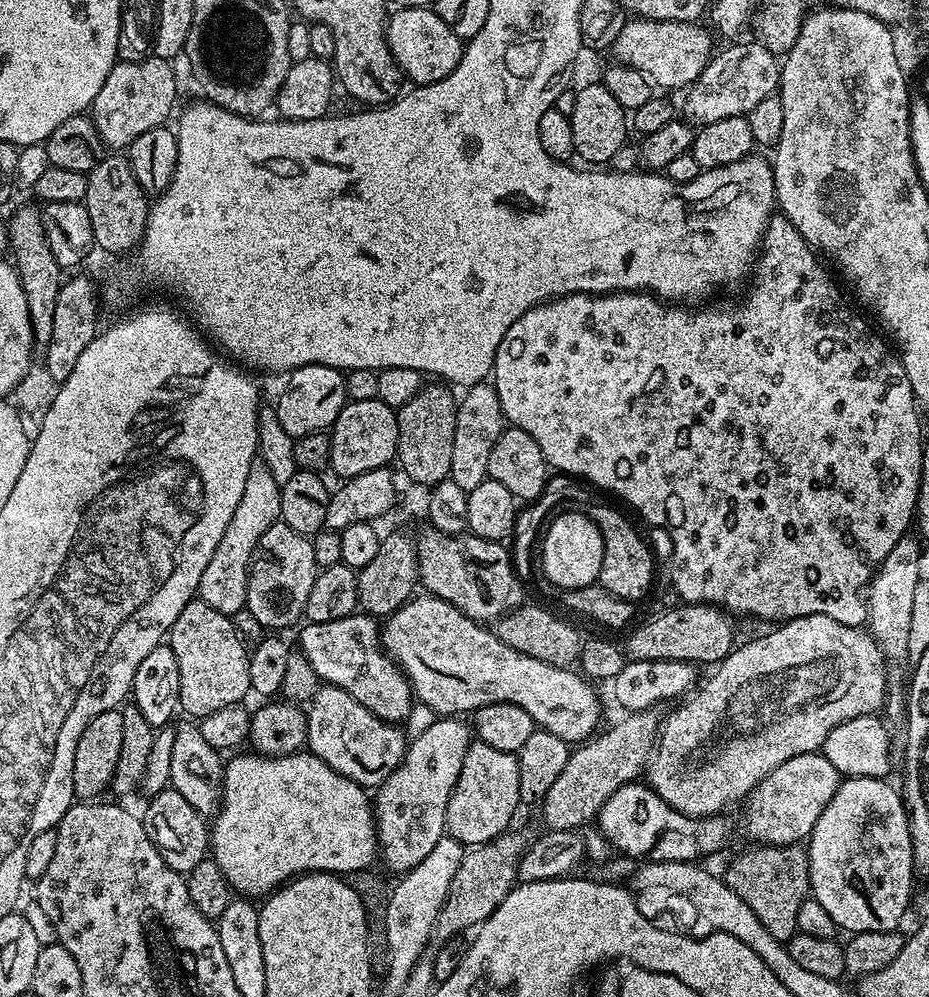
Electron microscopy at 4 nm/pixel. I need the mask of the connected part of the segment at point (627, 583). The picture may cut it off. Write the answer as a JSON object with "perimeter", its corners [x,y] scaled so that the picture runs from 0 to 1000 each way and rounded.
{"perimeter":[[[654,506],[628,507],[626,513],[644,528],[648,536],[648,572],[645,589],[651,590],[671,602],[688,604],[702,590],[702,554],[689,534],[666,514]]]}

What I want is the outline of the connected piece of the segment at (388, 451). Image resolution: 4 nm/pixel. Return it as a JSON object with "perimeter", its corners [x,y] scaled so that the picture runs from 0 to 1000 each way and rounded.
{"perimeter":[[[380,401],[371,404],[370,410],[358,423],[356,472],[362,472],[366,479],[378,479],[394,475],[404,469],[412,469],[423,464],[428,443],[428,423],[426,414],[409,401]]]}

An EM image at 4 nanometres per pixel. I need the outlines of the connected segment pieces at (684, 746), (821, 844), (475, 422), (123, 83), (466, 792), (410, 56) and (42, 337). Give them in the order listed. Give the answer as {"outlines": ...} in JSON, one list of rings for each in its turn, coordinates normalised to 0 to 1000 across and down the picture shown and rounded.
{"outlines":[[[[889,616],[860,618],[832,630],[832,634],[815,642],[793,645],[781,661],[770,667],[771,675],[759,686],[757,683],[729,714],[714,719],[695,771],[695,785],[726,812],[740,818],[778,815],[783,806],[800,803],[842,764],[850,764],[859,756],[883,754],[889,736],[898,728],[950,711],[958,674],[936,633],[929,629],[913,630],[906,624],[898,624],[898,620],[889,620]]],[[[905,781],[902,792],[889,812],[876,824],[874,838],[868,844],[870,857],[870,890],[873,902],[885,905],[885,910],[898,921],[901,932],[913,937],[930,934],[962,934],[970,930],[969,922],[982,903],[982,842],[977,831],[977,816],[971,798],[956,787],[955,781]]],[[[529,384],[510,385],[498,396],[499,398],[494,398],[491,406],[489,455],[484,458],[484,479],[504,494],[510,491],[510,487],[519,487],[519,483],[525,480],[527,451],[532,451],[532,443],[536,443],[536,439],[541,435],[545,422],[540,415],[540,407],[536,403],[536,395]]],[[[161,54],[156,60],[136,62],[130,60],[114,74],[110,90],[101,98],[97,115],[113,146],[121,150],[133,150],[157,130],[180,125],[181,115],[189,104],[189,72],[180,60]]],[[[510,744],[502,752],[502,764],[497,764],[497,776],[493,776],[493,784],[484,796],[484,804],[480,808],[480,835],[498,849],[526,847],[532,840],[548,834],[551,821],[555,818],[555,809],[561,809],[558,792],[558,764],[549,754],[532,752],[532,748]]],[[[464,7],[426,8],[418,17],[418,45],[432,73],[438,79],[440,76],[445,80],[442,82],[445,85],[451,86],[471,82],[476,78],[480,78],[480,74],[484,74],[484,70],[493,67],[499,53],[501,41],[496,40],[493,34],[489,34],[489,30],[484,30],[484,26],[480,26],[480,22],[476,22],[474,15]]],[[[42,208],[22,209],[14,217],[10,216],[8,222],[9,247],[12,256],[17,256],[15,268],[28,295],[30,314],[34,320],[34,339],[40,346],[51,347],[54,337],[58,335],[58,303],[62,303],[67,270],[62,267],[62,259],[58,259],[58,251],[54,251],[54,243],[47,230],[47,218]]]]}

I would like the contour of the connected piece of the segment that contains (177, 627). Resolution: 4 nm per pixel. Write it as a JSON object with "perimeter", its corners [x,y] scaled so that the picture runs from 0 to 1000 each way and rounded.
{"perimeter":[[[208,600],[206,604],[199,608],[196,612],[196,616],[192,616],[192,620],[187,624],[183,635],[183,645],[187,652],[187,660],[192,660],[192,680],[194,681],[194,709],[195,715],[199,714],[199,719],[202,720],[217,720],[222,716],[230,716],[230,712],[240,712],[242,708],[252,708],[259,705],[264,700],[263,697],[268,697],[271,694],[269,688],[269,664],[267,663],[269,654],[264,650],[262,644],[258,642],[258,638],[254,635],[254,627],[250,624],[250,619],[239,616],[235,612],[230,612],[230,608],[226,608],[221,602],[214,600]]]}

